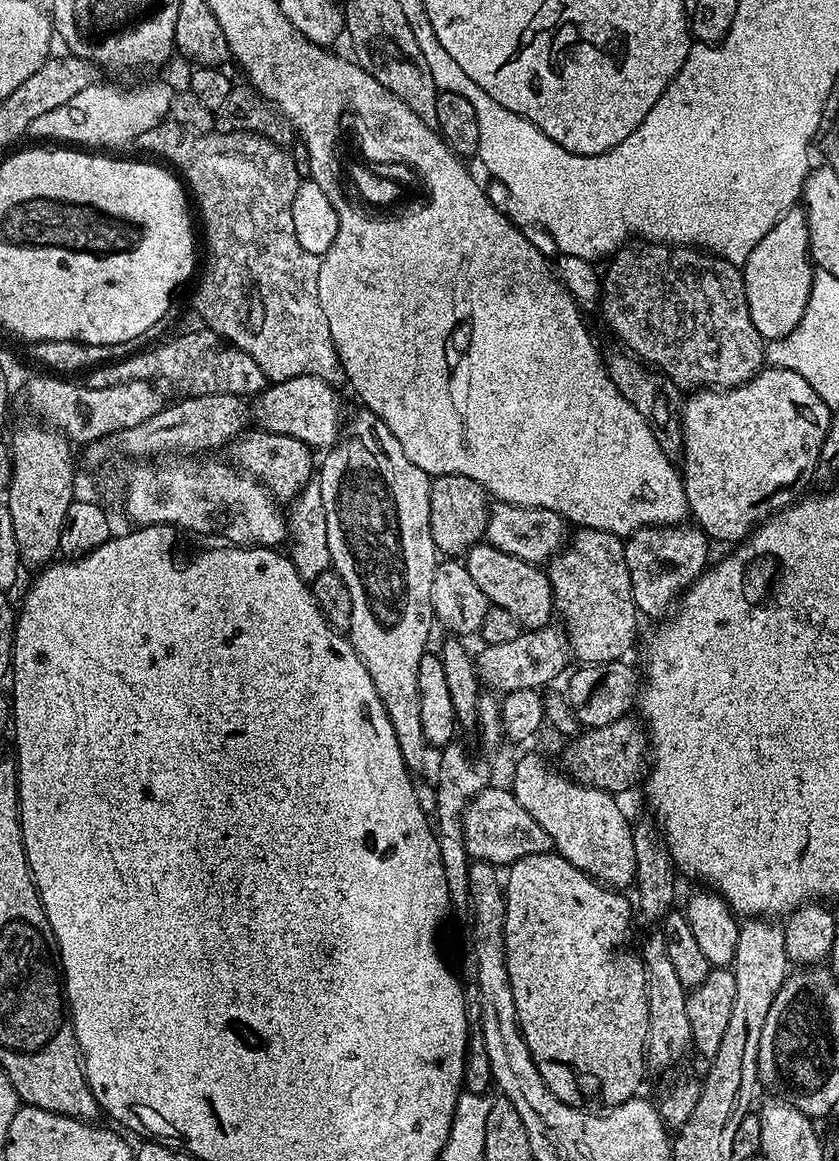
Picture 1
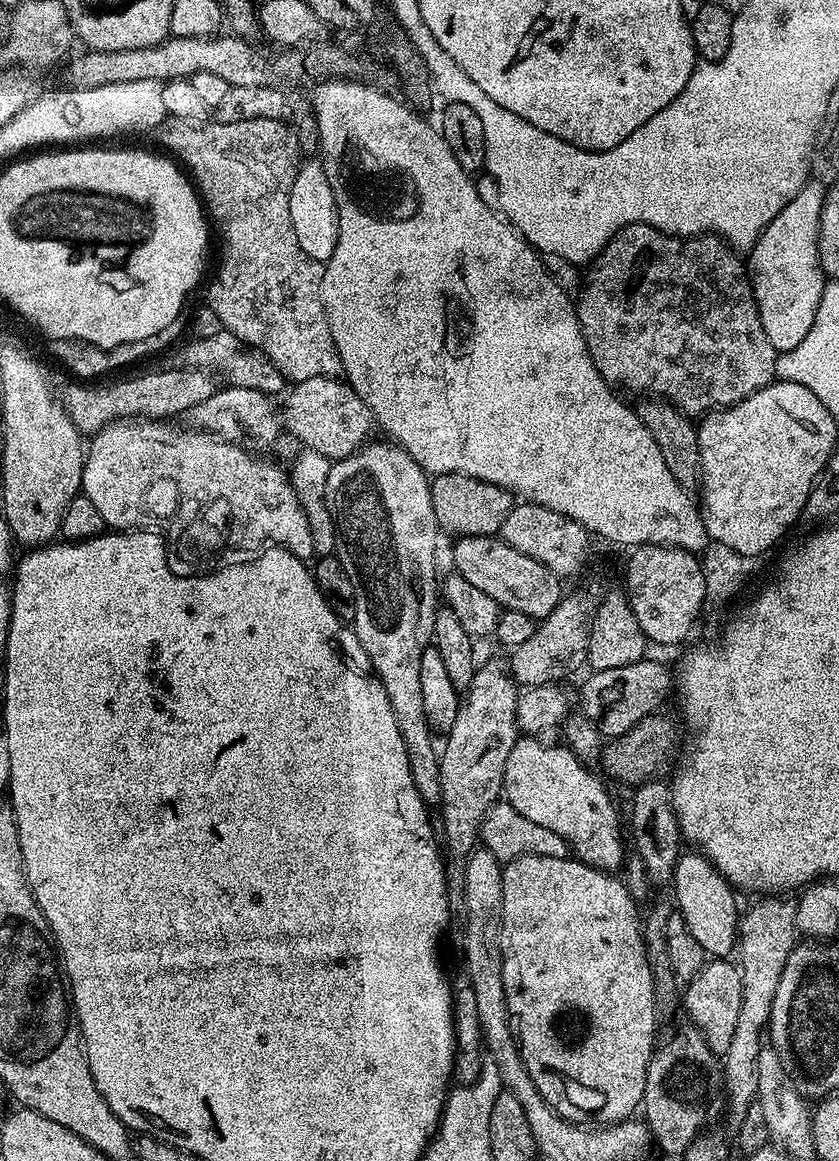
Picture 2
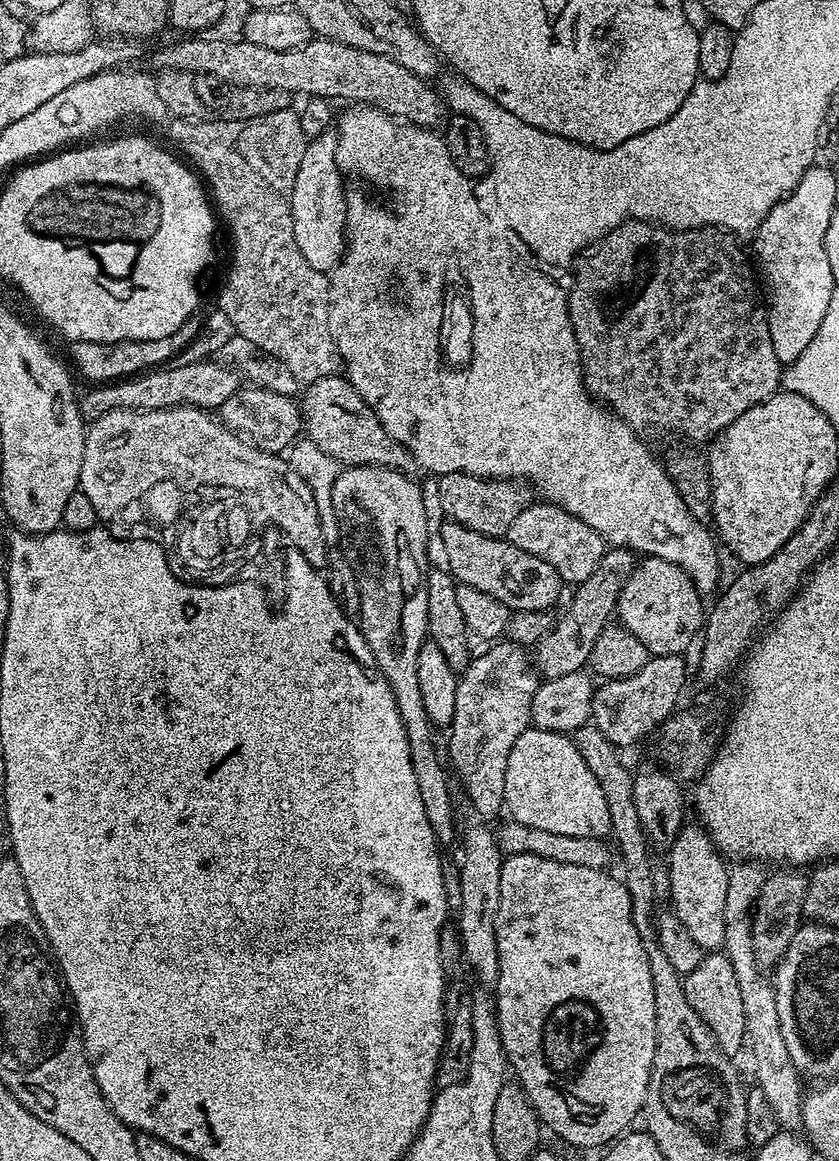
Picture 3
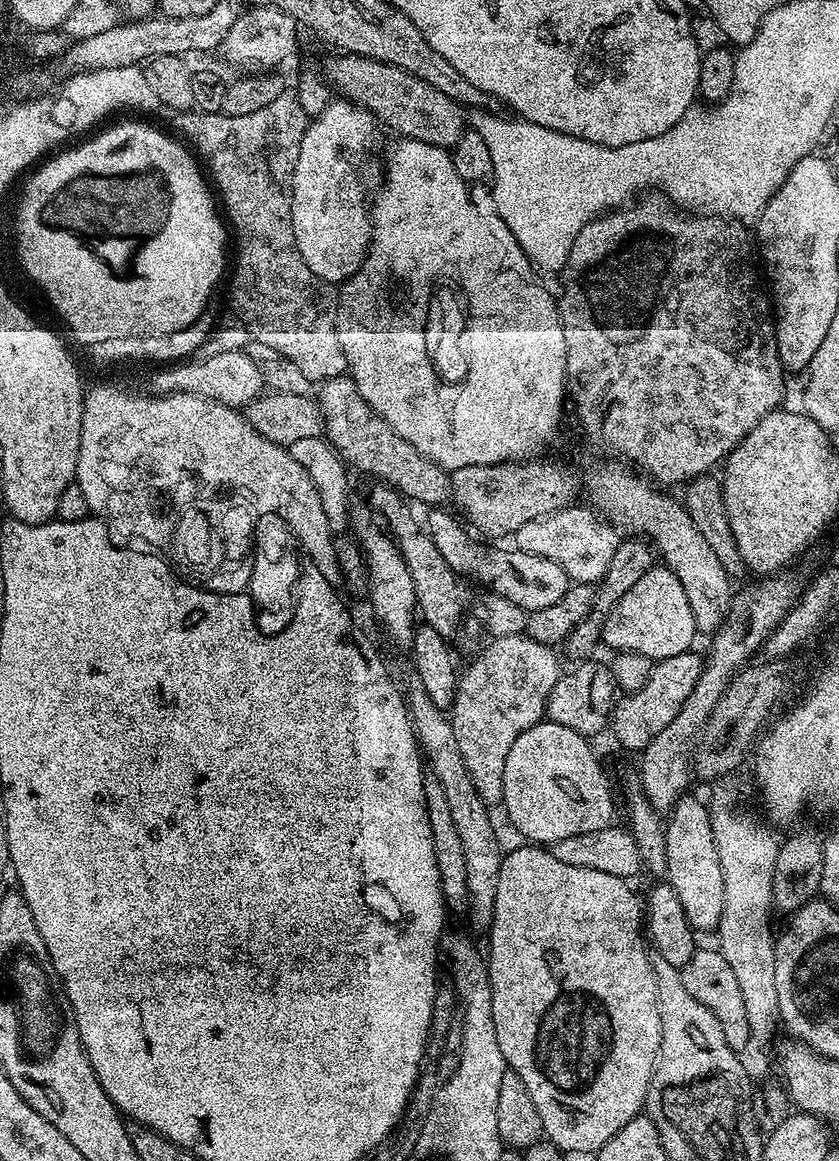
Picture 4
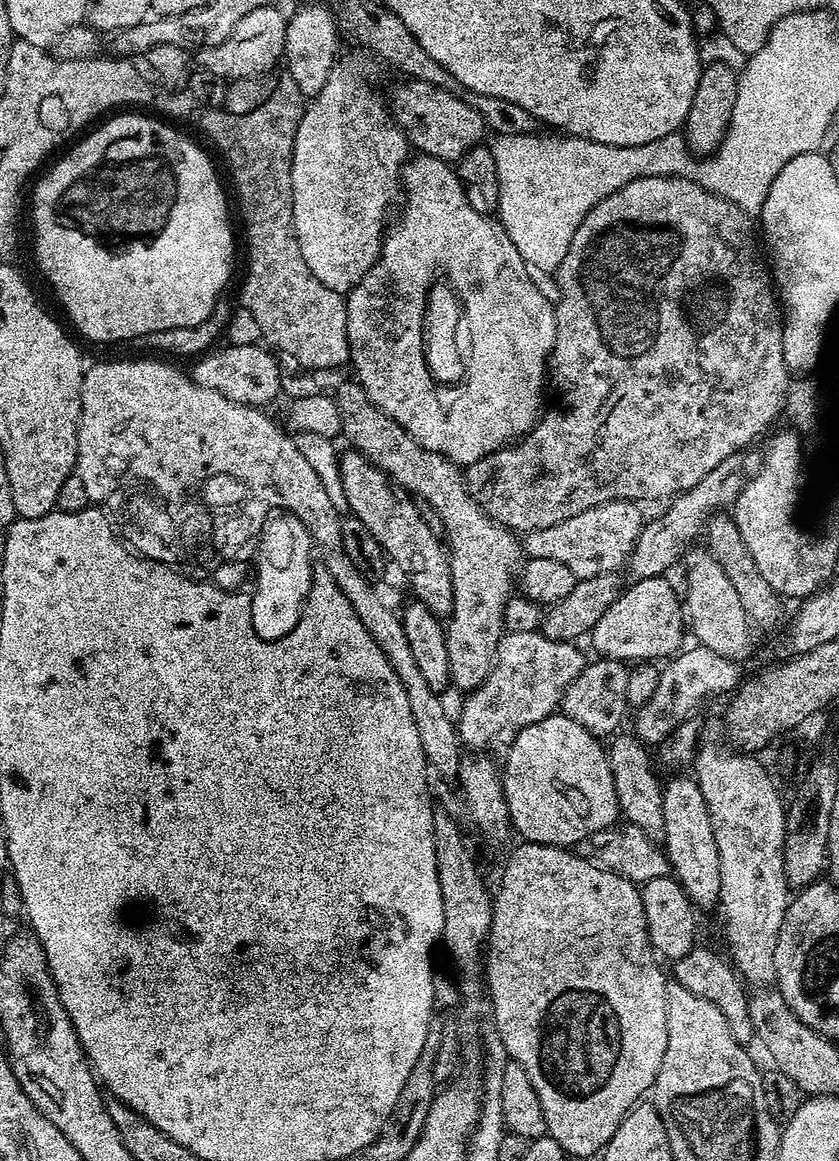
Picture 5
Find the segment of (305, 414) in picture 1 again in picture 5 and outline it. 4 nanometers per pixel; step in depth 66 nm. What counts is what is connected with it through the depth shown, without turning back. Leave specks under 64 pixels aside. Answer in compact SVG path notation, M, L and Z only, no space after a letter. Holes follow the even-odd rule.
M349 382L338 385L336 392L334 391L334 399L342 414L340 431L343 439L348 439L352 443L349 445L355 451L362 453L371 464L382 469L392 481L405 488L416 500L430 502L442 520L442 536L446 541L450 574L454 582L454 606L451 616L446 620L446 654L450 654L450 684L453 689L461 688L461 693L472 692L490 674L500 639L506 634L504 611L514 595L514 577L522 564L521 541L517 533L490 519L478 506L478 502L468 493L461 465L414 442L414 438L410 438L405 428L398 426L394 418L390 418L385 412L378 410L374 402L370 402L366 390L362 390L360 384Z

